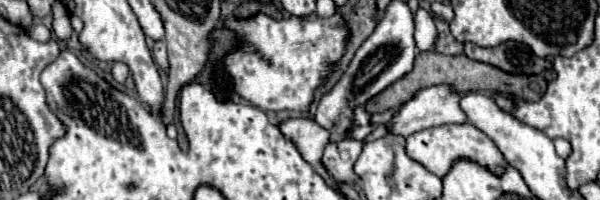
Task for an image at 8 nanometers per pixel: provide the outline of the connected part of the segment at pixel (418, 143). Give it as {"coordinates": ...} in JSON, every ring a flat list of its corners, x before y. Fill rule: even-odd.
{"coordinates":[[464,122,464,124,442,124,442,126,420,130,418,134,412,134,410,138,406,138,406,152,412,160,420,162,424,168,428,168,432,174,436,174,440,178,450,170,452,162,462,158,462,156,476,160,482,166,488,166,496,174,500,174,502,164,504,164,504,158,502,158,500,150,494,146,494,142,488,140,488,136,484,132,480,132,478,128,474,128,468,122]]}

